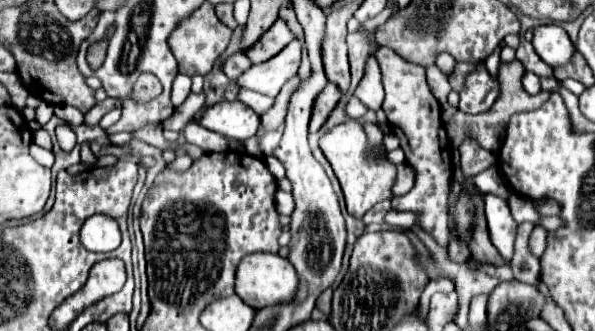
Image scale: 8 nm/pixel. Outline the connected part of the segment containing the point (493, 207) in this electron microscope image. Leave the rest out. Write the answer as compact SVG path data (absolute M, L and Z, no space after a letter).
M485 194L483 200L485 200L485 216L487 216L487 228L489 228L491 242L499 250L501 256L503 252L511 252L507 254L511 258L515 238L517 238L517 222L511 216L507 200L495 194Z

